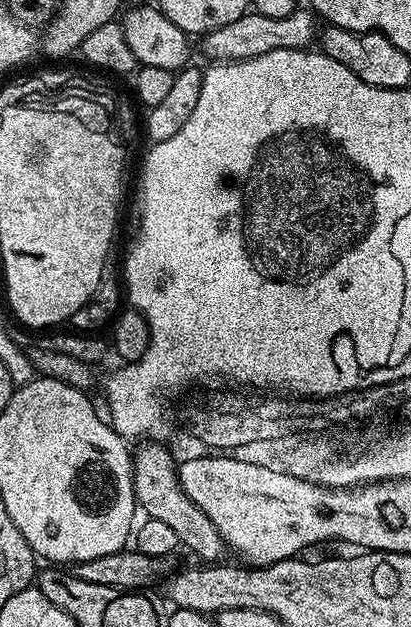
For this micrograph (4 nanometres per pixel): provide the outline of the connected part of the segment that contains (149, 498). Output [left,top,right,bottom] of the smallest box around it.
[132,440,227,564]

